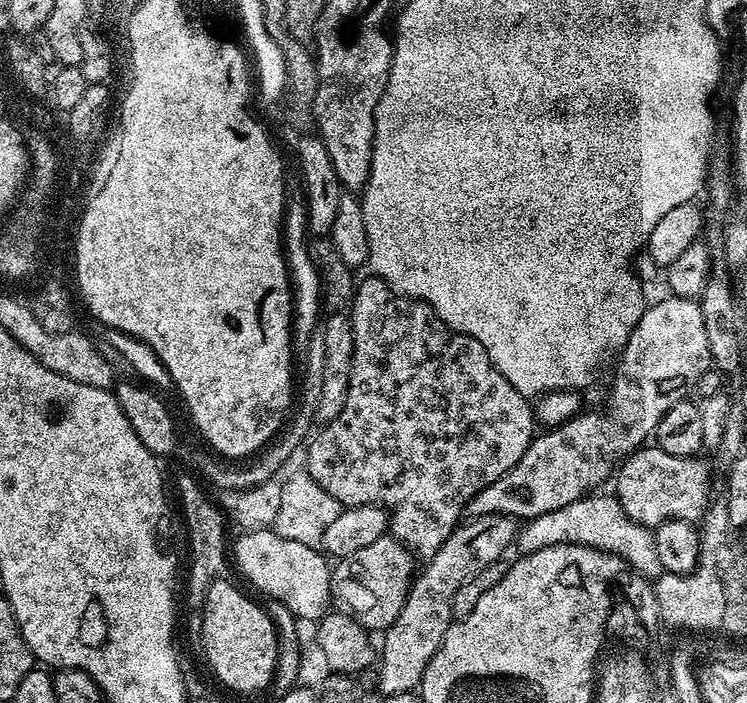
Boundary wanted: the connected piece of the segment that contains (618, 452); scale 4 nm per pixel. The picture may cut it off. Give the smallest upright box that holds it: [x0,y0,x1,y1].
[466,295,711,522]

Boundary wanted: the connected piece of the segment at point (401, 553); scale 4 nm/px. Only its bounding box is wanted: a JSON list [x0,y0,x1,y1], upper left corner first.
[330,534,412,630]

